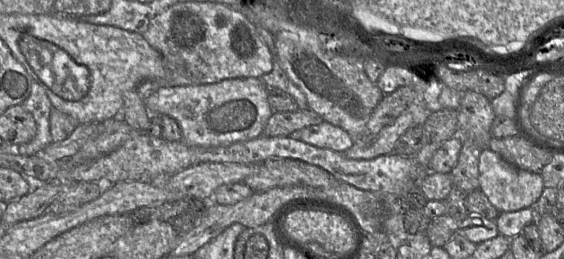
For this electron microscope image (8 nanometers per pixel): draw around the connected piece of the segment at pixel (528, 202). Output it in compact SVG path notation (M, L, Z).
M485 148L479 157L479 189L499 212L512 212L533 208L542 194L544 184L540 173L520 169Z

